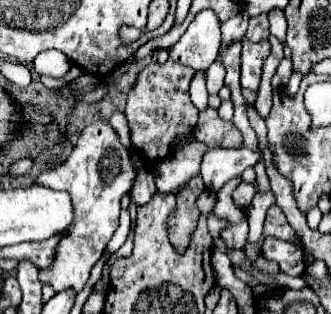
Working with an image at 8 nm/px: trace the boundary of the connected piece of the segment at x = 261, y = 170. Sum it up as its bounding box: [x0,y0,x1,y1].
[254,159,271,193]

